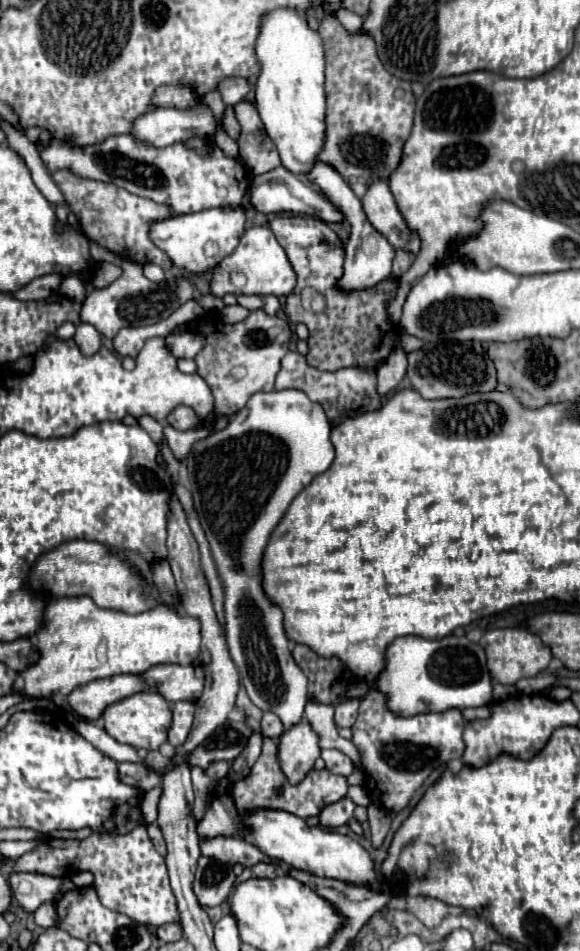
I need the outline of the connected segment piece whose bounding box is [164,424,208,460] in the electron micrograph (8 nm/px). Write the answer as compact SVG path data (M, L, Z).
M166 424L166 426L164 426L164 436L166 436L166 440L168 440L170 450L172 450L174 456L180 460L180 458L188 456L190 448L192 448L192 444L194 444L196 440L202 440L202 438L208 436L208 430L206 430L206 428L200 428L200 430L180 432L180 430L176 430L176 428L172 428L172 426Z

